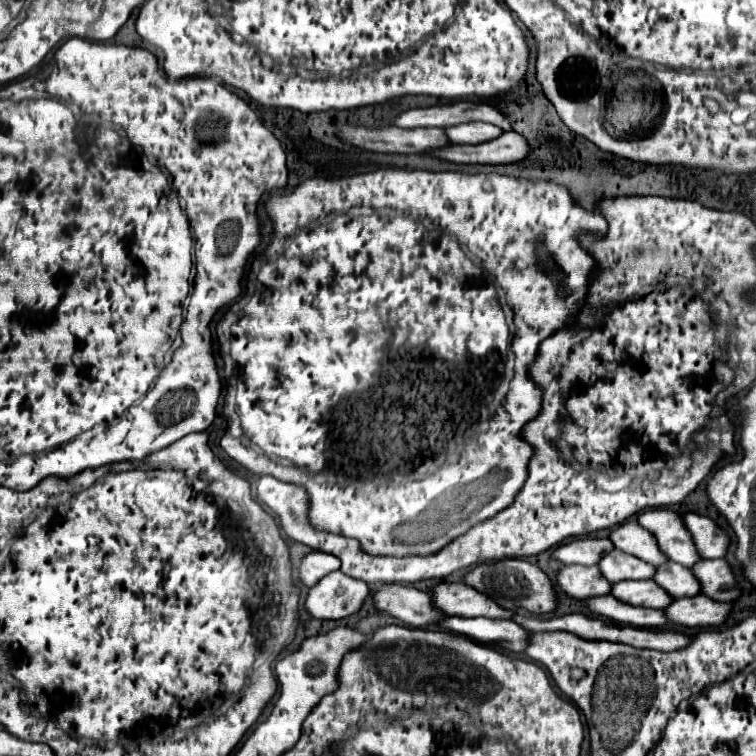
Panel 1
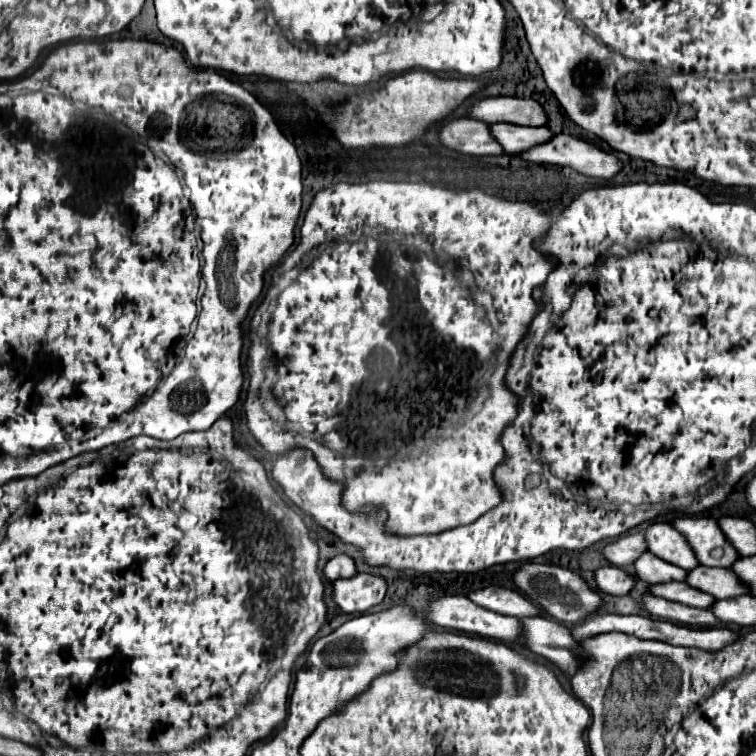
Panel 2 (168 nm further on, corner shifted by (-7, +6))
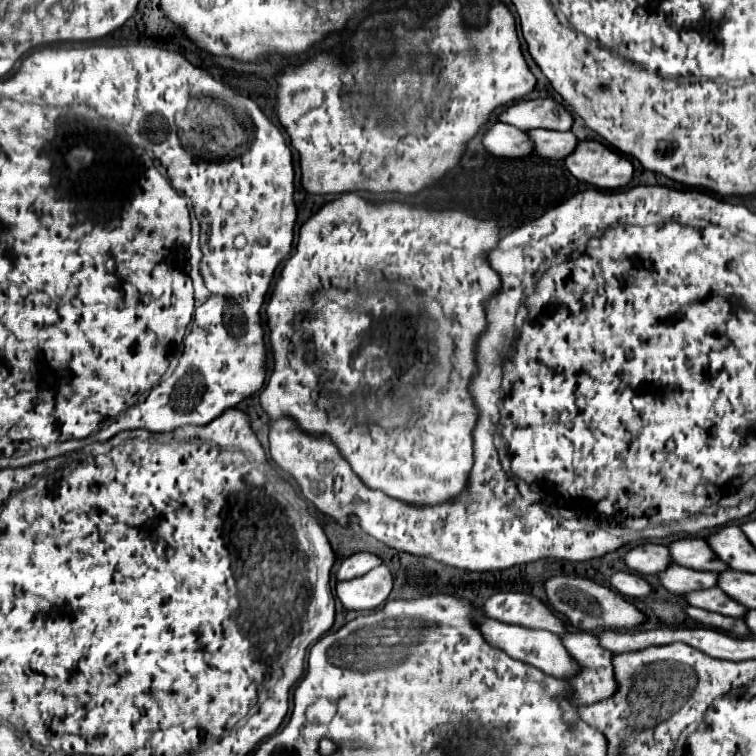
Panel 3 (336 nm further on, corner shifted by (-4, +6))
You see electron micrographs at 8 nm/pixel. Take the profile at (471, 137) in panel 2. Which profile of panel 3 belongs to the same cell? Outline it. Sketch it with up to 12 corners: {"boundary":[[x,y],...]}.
{"boundary":[[495,122],[483,134],[489,154],[521,158],[533,152],[525,132]]}

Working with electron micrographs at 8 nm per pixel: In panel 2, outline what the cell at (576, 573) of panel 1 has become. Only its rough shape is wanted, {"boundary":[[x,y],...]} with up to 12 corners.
{"boundary":[[616,566],[596,570],[604,594],[624,596],[636,576]]}

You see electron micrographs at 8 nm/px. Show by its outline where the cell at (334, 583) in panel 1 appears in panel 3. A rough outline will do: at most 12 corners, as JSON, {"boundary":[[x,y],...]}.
{"boundary":[[381,564],[339,582],[347,610],[375,610],[387,600],[391,572]]}

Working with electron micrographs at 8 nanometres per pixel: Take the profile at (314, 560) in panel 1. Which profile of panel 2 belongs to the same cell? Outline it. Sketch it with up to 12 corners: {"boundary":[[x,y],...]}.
{"boundary":[[338,554],[328,560],[324,574],[328,580],[352,578],[356,562]]}

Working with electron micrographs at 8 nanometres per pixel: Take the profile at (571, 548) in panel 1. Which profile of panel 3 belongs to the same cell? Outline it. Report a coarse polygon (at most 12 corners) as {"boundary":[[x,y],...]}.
{"boundary":[[641,544],[625,552],[629,570],[657,574],[671,562],[663,544]]}

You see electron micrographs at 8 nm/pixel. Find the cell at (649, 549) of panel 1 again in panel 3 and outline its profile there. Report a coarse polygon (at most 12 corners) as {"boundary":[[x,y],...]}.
{"boundary":[[703,538],[673,540],[673,562],[707,572],[727,566],[715,558]]}

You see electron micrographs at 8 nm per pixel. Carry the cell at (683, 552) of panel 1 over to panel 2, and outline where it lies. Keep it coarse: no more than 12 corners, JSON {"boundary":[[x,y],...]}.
{"boundary":[[676,518],[704,566],[732,568],[740,554],[716,518]]}

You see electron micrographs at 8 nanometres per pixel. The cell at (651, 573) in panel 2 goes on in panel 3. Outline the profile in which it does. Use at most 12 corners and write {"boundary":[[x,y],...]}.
{"boundary":[[673,562],[659,584],[673,594],[711,588],[717,574]]}

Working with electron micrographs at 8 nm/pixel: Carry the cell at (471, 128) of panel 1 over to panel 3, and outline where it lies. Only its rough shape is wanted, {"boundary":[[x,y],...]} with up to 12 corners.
{"boundary":[[529,130],[535,156],[563,160],[577,146],[573,132]]}

